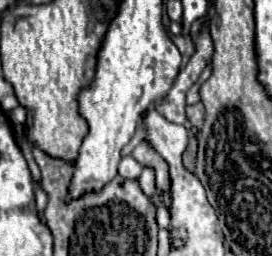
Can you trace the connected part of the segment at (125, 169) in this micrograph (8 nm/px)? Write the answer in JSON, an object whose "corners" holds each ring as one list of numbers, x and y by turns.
{"corners":[[124,156,118,166,118,174,124,178,138,178,142,172,142,164,136,162,132,156]]}

